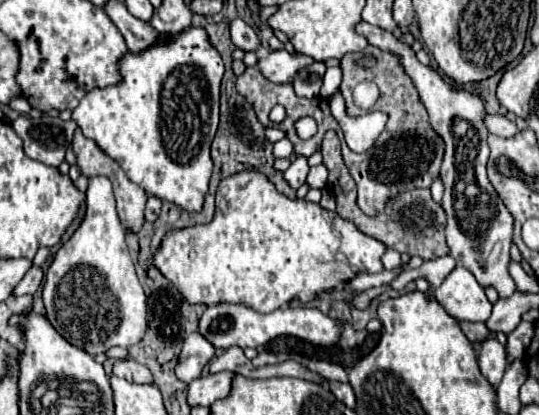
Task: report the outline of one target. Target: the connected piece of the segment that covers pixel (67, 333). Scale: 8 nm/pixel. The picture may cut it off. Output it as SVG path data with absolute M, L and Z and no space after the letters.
M105 176L89 178L85 204L87 208L85 208L85 216L81 224L71 234L71 238L57 250L57 254L53 254L51 258L51 264L43 280L43 302L47 310L47 320L53 324L53 328L67 342L95 356L95 354L105 352L111 346L129 348L141 342L147 330L147 298L137 280L137 274L135 274L135 268L127 250L125 228L119 222L119 216L115 210L115 196L113 196L111 180L107 180Z

